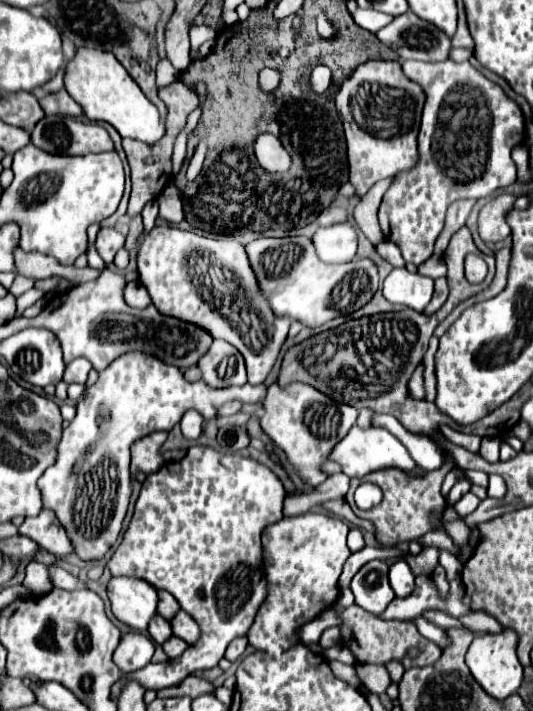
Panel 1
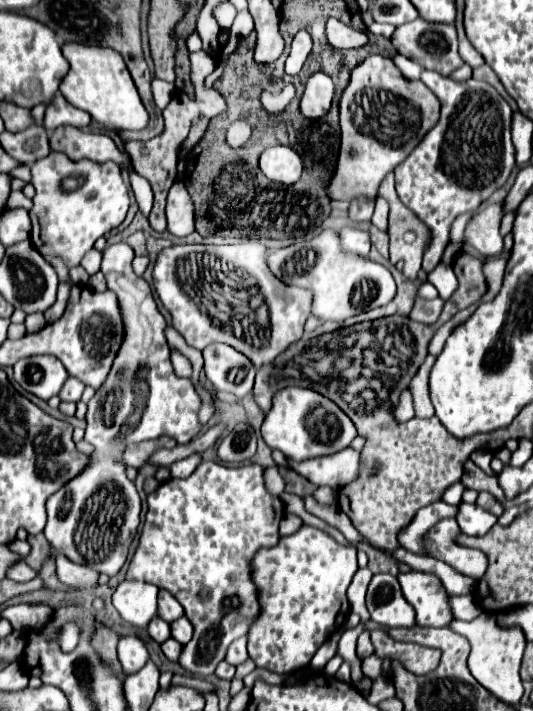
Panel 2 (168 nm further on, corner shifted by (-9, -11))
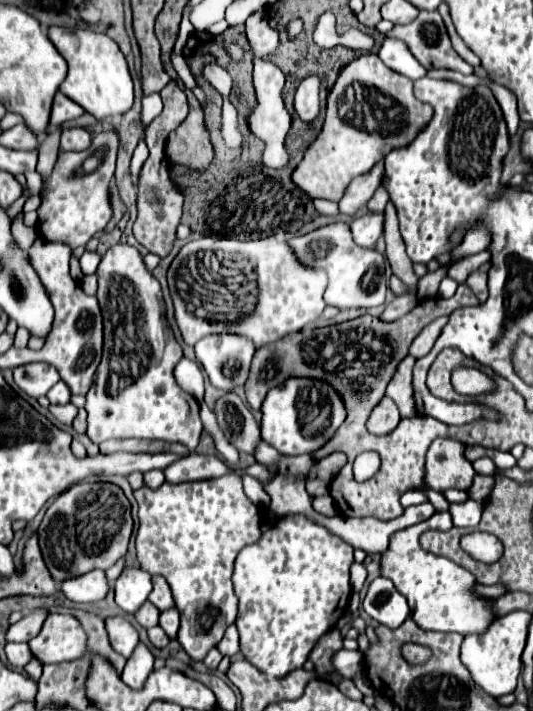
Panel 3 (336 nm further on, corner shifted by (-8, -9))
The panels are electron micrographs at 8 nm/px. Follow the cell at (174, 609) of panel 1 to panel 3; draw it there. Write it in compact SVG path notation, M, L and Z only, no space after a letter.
M153 576L153 592L149 594L149 602L155 604L159 610L175 608L173 594L171 594L171 590L169 590L169 584L167 584L167 580L163 580L161 576Z

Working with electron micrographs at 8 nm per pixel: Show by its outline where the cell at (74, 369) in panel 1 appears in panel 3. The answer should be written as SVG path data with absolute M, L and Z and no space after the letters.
M57 382L49 392L47 398L51 400L51 404L67 404L71 400L71 390L65 382Z

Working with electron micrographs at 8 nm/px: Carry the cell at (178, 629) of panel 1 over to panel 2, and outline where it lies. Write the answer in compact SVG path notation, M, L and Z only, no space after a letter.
M182 616L170 624L170 632L172 638L176 638L180 644L186 644L192 638L192 624L188 622L186 616Z

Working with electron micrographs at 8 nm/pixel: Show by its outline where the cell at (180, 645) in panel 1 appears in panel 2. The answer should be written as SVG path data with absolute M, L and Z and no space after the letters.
M170 638L170 640L162 642L162 644L160 644L160 648L162 648L162 652L166 654L166 658L168 658L168 660L176 662L176 660L178 660L178 656L180 656L180 648L182 648L182 644L178 644L174 638Z

